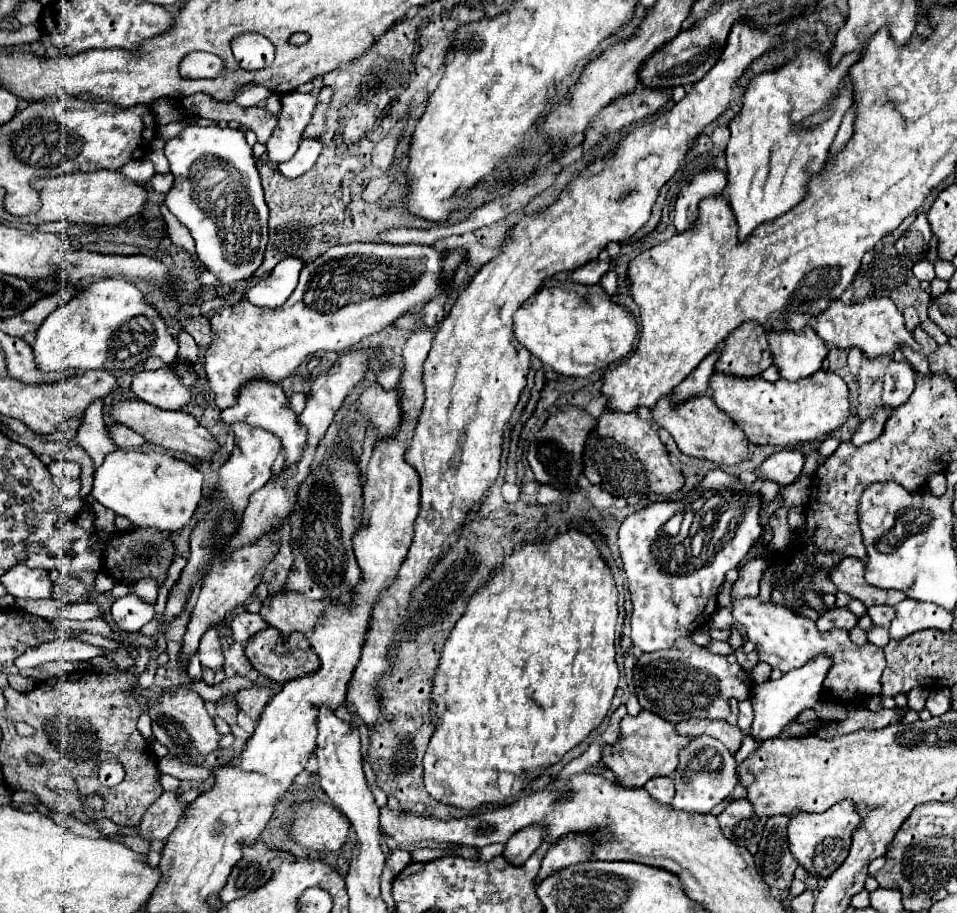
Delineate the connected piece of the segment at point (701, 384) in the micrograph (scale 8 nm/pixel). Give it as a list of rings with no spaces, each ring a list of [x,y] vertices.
[[[717,347],[713,353],[709,353],[709,357],[705,357],[701,363],[699,363],[699,369],[695,369],[695,373],[691,373],[691,377],[687,377],[687,381],[679,383],[675,389],[673,389],[673,399],[679,403],[679,401],[685,401],[689,397],[695,397],[695,395],[705,395],[707,391],[707,383],[709,383],[709,375],[715,371],[715,357],[719,357],[719,349]]]

